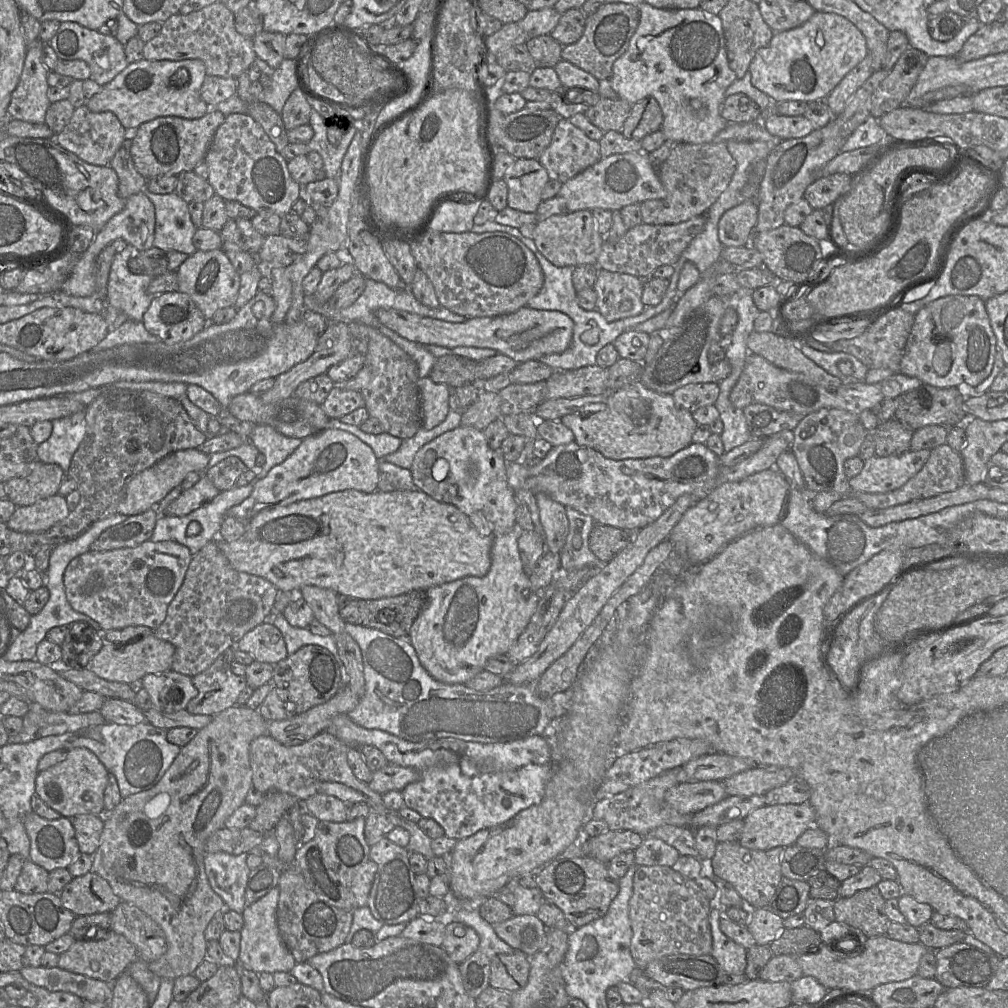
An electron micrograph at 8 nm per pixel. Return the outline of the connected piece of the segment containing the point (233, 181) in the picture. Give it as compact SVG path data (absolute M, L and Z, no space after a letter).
M233 113L225 117L214 134L204 160L208 167L207 181L215 194L225 201L237 201L256 212L271 211L283 216L300 198L301 185L290 176L288 161L277 152L262 127L246 113Z

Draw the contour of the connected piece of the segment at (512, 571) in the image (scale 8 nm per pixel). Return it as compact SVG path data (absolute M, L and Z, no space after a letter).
M459 426L422 446L415 454L410 468L418 490L438 502L455 505L467 516L481 514L492 529L491 566L488 573L482 577L464 577L427 590L428 604L411 627L408 640L421 665L439 682L465 685L484 670L490 658L505 655L527 627L539 602L539 593L532 589L519 554L517 504L515 491L508 484L506 465L501 450L489 447L484 431Z

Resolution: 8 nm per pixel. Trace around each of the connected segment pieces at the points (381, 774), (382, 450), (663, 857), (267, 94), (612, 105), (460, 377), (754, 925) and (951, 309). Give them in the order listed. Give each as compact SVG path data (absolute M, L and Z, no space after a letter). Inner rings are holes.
M388 764L373 772L368 787L383 795L389 791L402 791L408 784L416 782L419 778L420 773L413 768Z
M330 419L324 429L338 429L349 432L368 445L375 456L382 460L385 456L396 452L401 446L402 440L388 433L368 434L363 432L358 426L345 424L339 419Z
M645 837L634 853L637 866L672 867L680 857L680 853L674 847L653 837Z
M284 59L274 70L269 89L263 89L262 93L255 98L270 105L280 114L287 99L296 88L296 61Z
M601 98L600 101L586 110L583 115L590 123L606 131L618 131L629 116L632 104L622 99Z
M445 355L436 358L429 373L429 378L438 384L445 384L450 389L457 389L466 384L475 384L478 380L478 362L457 355Z
M770 908L750 909L750 919L746 927L756 945L769 945L784 929L783 918Z
M948 295L928 303L919 310L917 317L919 323L914 317L900 362L902 374L938 388L957 387L961 383L976 387L989 376L996 354L996 337L984 300L977 295ZM943 339L950 341L952 364L947 374L939 375L933 368L932 359L935 343Z

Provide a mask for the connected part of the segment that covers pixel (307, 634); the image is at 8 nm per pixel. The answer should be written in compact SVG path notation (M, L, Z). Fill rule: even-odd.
M282 614L273 615L271 623L282 633L288 655L294 654L301 647L306 645L318 645L327 649L334 656L341 673L342 685L348 685L350 682L349 674L340 658L335 639L332 635L319 636L312 634L308 628L296 628L291 626Z

